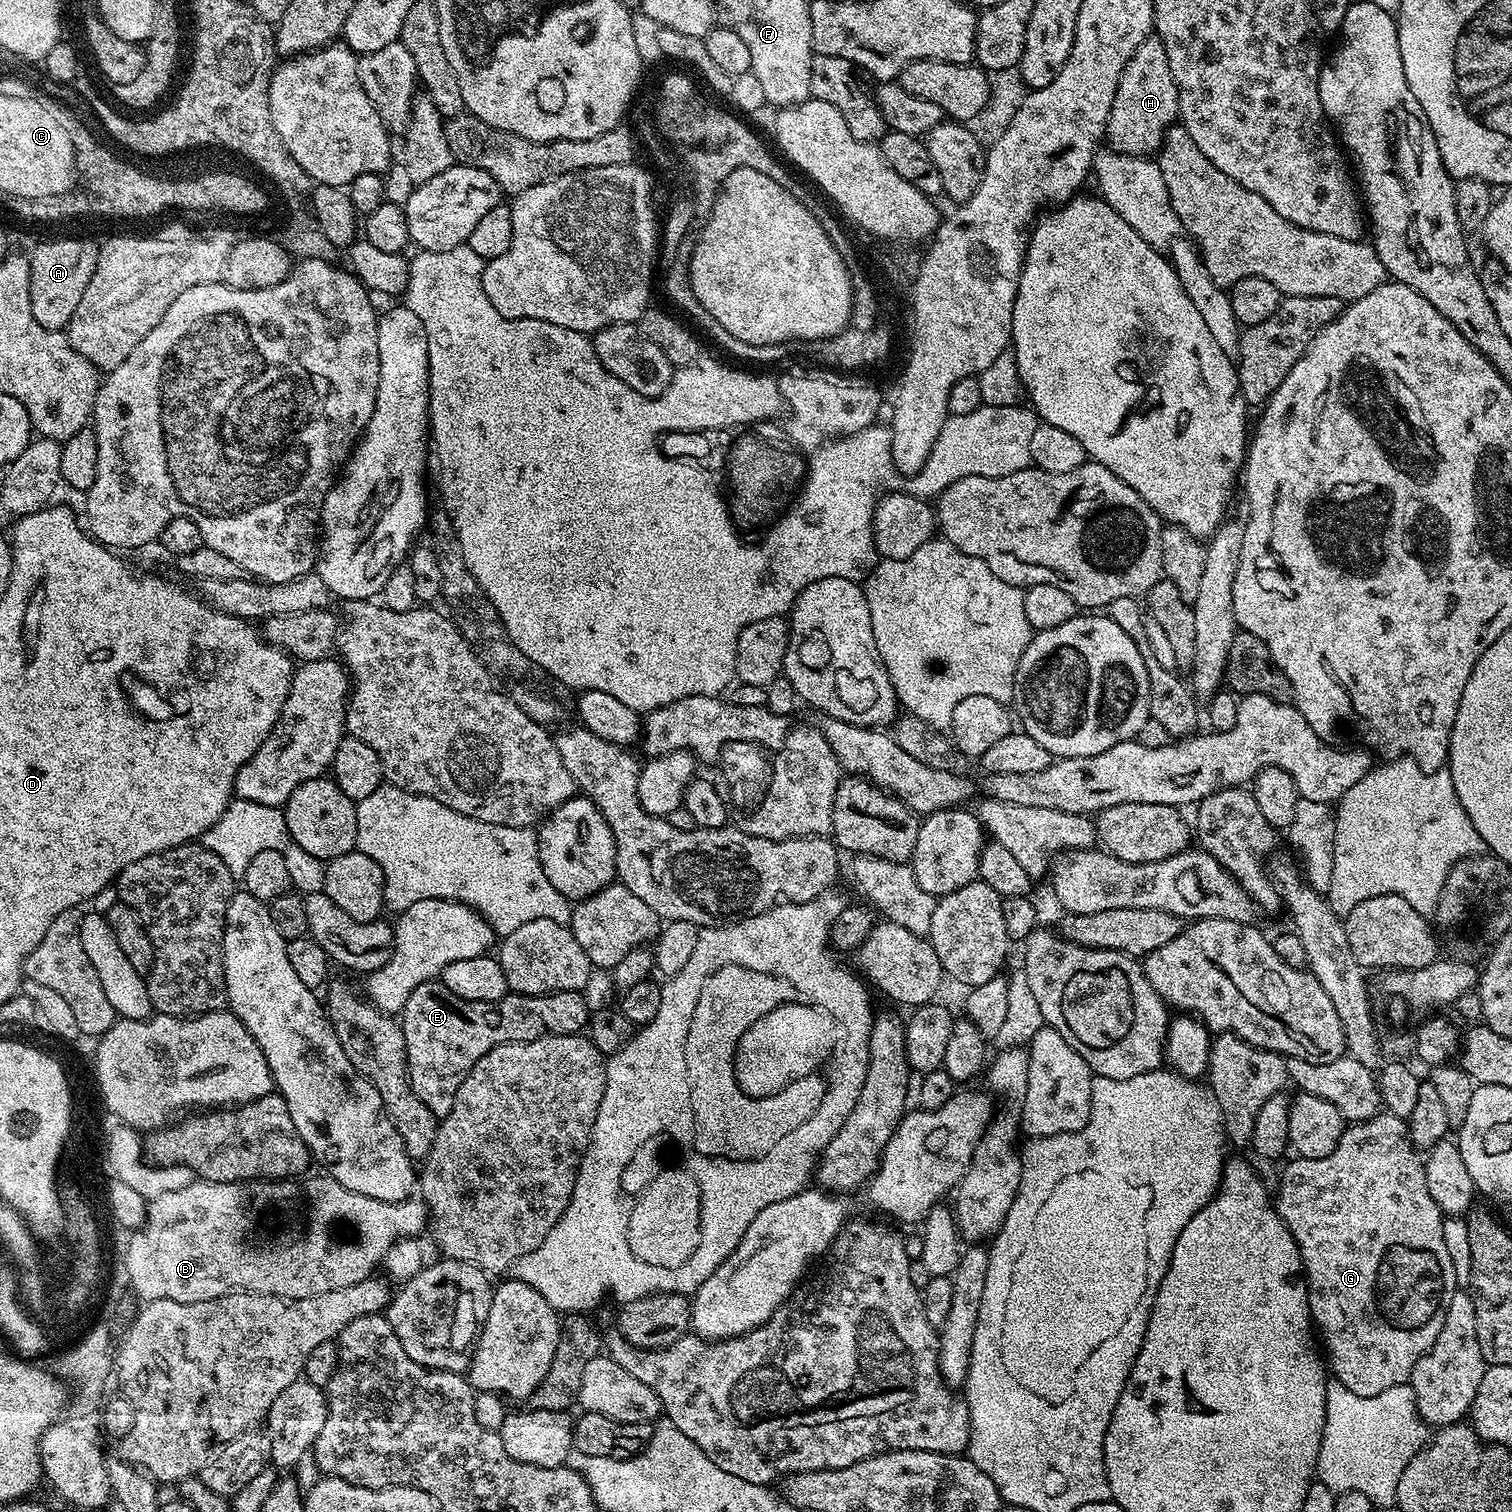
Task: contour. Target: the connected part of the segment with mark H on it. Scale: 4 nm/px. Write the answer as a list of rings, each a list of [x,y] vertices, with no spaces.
[[[1155,34],[1147,36],[1142,42],[1142,46],[1138,46],[1138,50],[1122,70],[1118,90],[1114,94],[1114,104],[1110,106],[1110,118],[1106,133],[1107,147],[1114,152],[1131,156],[1151,157],[1153,154],[1159,153],[1160,146],[1164,142],[1164,135],[1168,133],[1169,128],[1177,123],[1179,110],[1178,90],[1174,78],[1170,74],[1170,58],[1166,58],[1164,44]]]

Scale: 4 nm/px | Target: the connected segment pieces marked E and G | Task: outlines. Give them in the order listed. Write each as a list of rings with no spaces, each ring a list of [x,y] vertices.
[[[427,980],[422,986],[418,986],[418,990],[414,990],[414,994],[410,994],[410,998],[406,1002],[406,1006],[402,1009],[402,1027],[404,1037],[406,1038],[406,1050],[408,1051],[408,1077],[412,1083],[414,1094],[418,1094],[418,1098],[422,1098],[422,1102],[426,1102],[426,1106],[430,1106],[430,1110],[438,1118],[443,1118],[450,1114],[450,1110],[454,1110],[454,1098],[458,1094],[458,1090],[462,1086],[464,1079],[470,1075],[472,1067],[486,1055],[490,1050],[494,1050],[499,1044],[525,1044],[528,1040],[536,1040],[538,1037],[549,1036],[574,1036],[583,1033],[589,1027],[590,1007],[583,1000],[580,992],[552,992],[549,996],[517,996],[509,994],[504,996],[497,1004],[487,1004],[486,1002],[470,1002],[458,998],[454,994],[450,994],[450,990],[446,990],[446,986],[442,982],[436,980]]]
[[[1381,1110],[1374,1118],[1364,1120],[1360,1124],[1348,1124],[1338,1146],[1334,1146],[1334,1150],[1330,1150],[1326,1158],[1292,1158],[1280,1176],[1280,1185],[1277,1186],[1276,1192],[1274,1188],[1274,1207],[1299,1246],[1301,1267],[1308,1292],[1308,1309],[1319,1337],[1320,1334],[1322,1336],[1321,1343],[1324,1342],[1331,1356],[1328,1368],[1331,1373],[1336,1372],[1335,1379],[1342,1386],[1346,1386],[1346,1390],[1354,1390],[1354,1394],[1359,1396],[1377,1396],[1382,1394],[1382,1390],[1390,1390],[1390,1386],[1409,1383],[1418,1358],[1422,1358],[1422,1354],[1426,1354],[1430,1346],[1434,1346],[1434,1338],[1438,1338],[1438,1330],[1442,1330],[1446,1306],[1452,1293],[1457,1291],[1458,1285],[1454,1278],[1454,1266],[1450,1266],[1446,1242],[1442,1242],[1445,1217],[1434,1198],[1430,1198],[1430,1189],[1426,1186],[1424,1161],[1421,1153],[1411,1142],[1408,1121]]]

